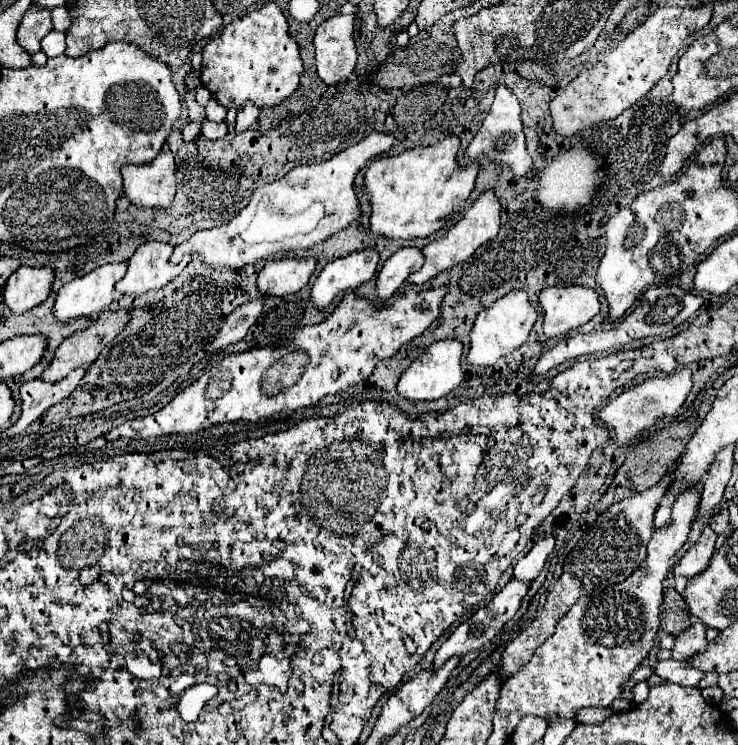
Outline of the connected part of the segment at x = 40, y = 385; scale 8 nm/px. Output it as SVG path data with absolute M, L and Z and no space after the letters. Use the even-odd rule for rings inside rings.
M77 368L67 378L63 378L61 382L45 382L41 378L23 382L21 384L21 390L23 390L21 418L17 420L17 424L7 428L5 434L21 434L21 432L25 432L25 428L31 422L35 422L45 410L49 410L51 406L65 400L75 390L75 386L83 378L83 374L85 374L85 368Z

